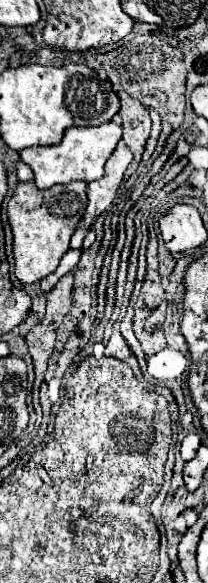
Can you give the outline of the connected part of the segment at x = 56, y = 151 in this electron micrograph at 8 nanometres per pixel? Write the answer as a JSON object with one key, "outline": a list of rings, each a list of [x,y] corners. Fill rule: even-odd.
{"outline":[[[108,122],[92,128],[76,128],[70,126],[64,130],[64,138],[56,146],[36,146],[26,148],[20,152],[20,158],[24,164],[28,164],[34,172],[34,184],[38,188],[50,188],[54,184],[68,184],[74,180],[92,182],[104,176],[104,164],[114,152],[116,144],[122,138],[122,126]]]}

